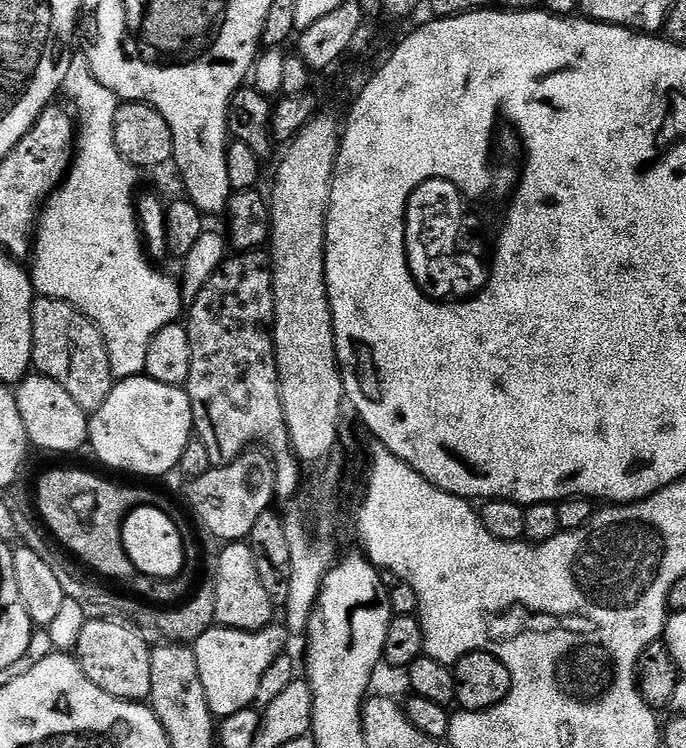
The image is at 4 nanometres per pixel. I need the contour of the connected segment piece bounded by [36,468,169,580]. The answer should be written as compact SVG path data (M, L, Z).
M56 468L46 473L36 484L36 504L40 507L40 516L45 526L60 539L61 546L69 548L82 563L89 564L98 575L108 580L128 580L137 575L134 562L130 562L130 554L126 554L126 546L122 542L122 526L129 512L141 506L169 507L166 497L155 496L148 488L123 488L112 480L103 480L80 468Z

